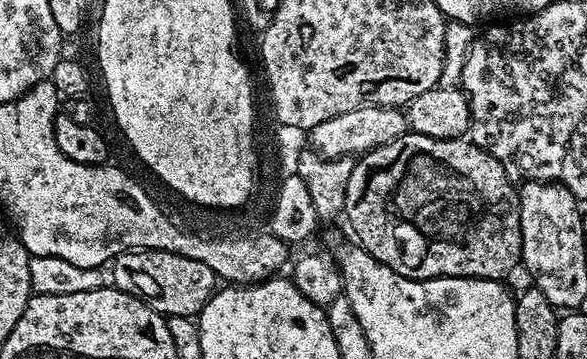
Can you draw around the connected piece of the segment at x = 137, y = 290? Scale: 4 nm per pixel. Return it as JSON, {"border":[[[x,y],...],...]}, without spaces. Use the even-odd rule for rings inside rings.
{"border":[[[128,250],[126,254],[117,254],[113,259],[115,266],[115,279],[113,285],[116,290],[123,290],[126,294],[134,294],[135,297],[143,299],[158,314],[164,316],[185,316],[195,318],[203,311],[205,304],[210,300],[217,289],[217,279],[213,268],[201,264],[197,260],[189,260],[180,254],[165,252],[164,250]]]}

